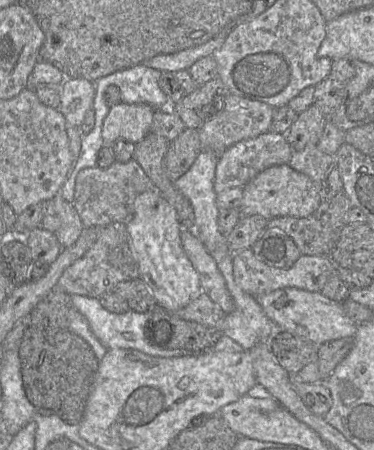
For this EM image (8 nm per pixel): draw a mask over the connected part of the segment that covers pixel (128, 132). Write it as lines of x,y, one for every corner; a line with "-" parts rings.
121,101
110,107
103,122
104,144
112,145
120,139
135,144
140,142
151,132
155,111
155,108
145,103
128,104

